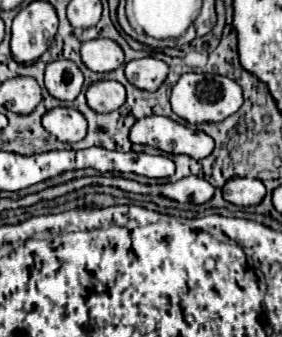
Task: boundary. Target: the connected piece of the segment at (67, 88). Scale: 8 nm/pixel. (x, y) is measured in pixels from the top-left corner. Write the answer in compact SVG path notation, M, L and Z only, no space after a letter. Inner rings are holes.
M56 60L56 62L50 62L46 66L44 82L46 82L48 92L54 98L72 102L82 90L84 76L82 76L80 68L76 66L76 62L72 62L72 60Z

